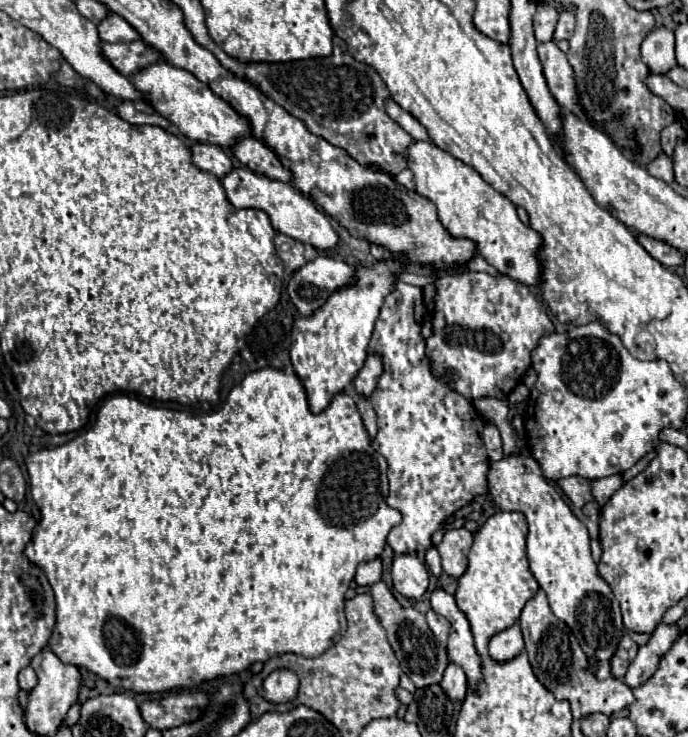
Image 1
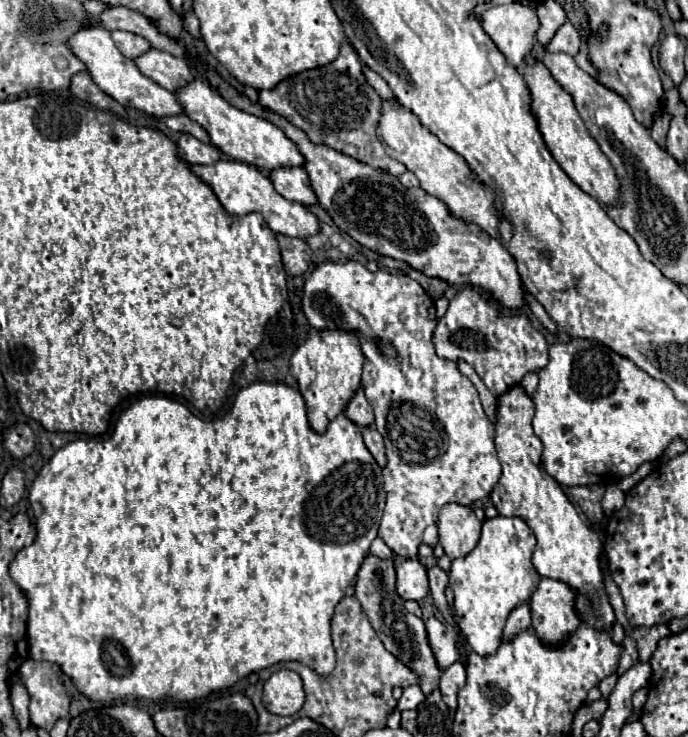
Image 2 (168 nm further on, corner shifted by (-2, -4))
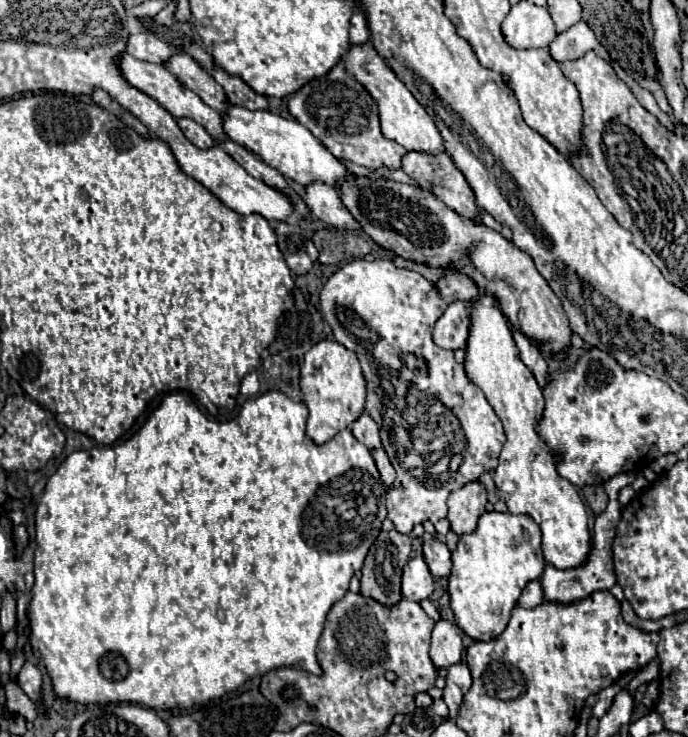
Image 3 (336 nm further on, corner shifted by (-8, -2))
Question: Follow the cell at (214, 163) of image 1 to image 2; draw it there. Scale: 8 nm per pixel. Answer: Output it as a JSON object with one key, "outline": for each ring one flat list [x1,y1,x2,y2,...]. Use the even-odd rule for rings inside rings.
{"outline":[[182,133,178,139,178,147,184,153,188,163,198,163,198,165,210,165,214,161,220,159,220,151,214,149,212,145,206,145,202,141,198,141,196,137]]}

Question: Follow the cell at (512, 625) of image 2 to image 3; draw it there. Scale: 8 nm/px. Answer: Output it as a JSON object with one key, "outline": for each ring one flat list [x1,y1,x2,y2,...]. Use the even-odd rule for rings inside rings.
{"outline":[[532,581,530,585,526,585,526,589,522,591,520,599,518,599,518,605,522,609,534,609,542,603,542,587,540,587,540,581]]}

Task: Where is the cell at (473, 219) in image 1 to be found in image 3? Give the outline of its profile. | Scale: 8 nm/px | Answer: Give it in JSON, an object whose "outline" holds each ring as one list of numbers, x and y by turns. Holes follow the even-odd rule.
{"outline":[[372,43,352,47,352,61,346,61,346,69,350,69,350,75,354,75,358,81,362,81,362,85,368,89,368,93,376,99,378,111,380,111,382,135,386,139,396,141,406,151,418,151,418,153,430,153,430,155,448,151,432,117,414,99,414,95,406,89,406,85,402,85,402,81,398,81,398,77,382,61,382,57,378,57]]}

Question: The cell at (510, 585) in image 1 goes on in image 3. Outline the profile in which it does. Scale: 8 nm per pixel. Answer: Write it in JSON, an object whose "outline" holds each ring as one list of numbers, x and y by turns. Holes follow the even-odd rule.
{"outline":[[484,513,478,521,478,527,470,535,462,535,458,547,452,551,452,573,448,577,448,593,450,593,450,607,454,611,458,627,472,637,474,641,490,641,498,637,508,621,510,613,518,603,524,587,530,581,540,579,546,563,540,549,540,527,528,515,512,515,512,513]]}

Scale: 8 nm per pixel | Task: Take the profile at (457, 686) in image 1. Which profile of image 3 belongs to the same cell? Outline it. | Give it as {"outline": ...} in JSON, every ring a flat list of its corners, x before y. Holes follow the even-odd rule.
{"outline":[[464,661,448,667,446,687,444,687,444,697,442,699,450,709,450,719,452,721,458,717,458,707,462,703,462,697,470,689,470,685,472,685,472,675,470,675,470,669]]}

